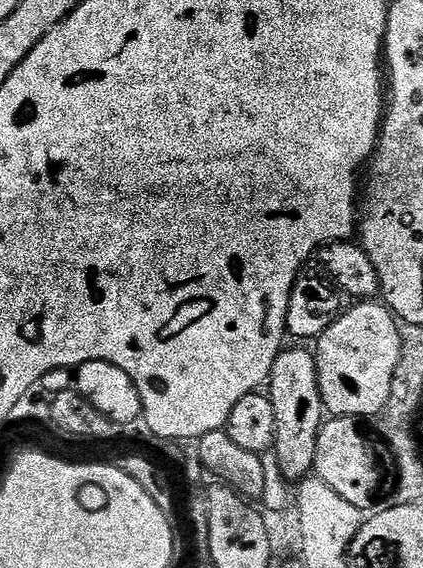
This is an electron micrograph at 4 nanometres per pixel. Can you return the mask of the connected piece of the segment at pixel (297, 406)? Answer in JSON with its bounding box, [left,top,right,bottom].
[267,345,327,481]

